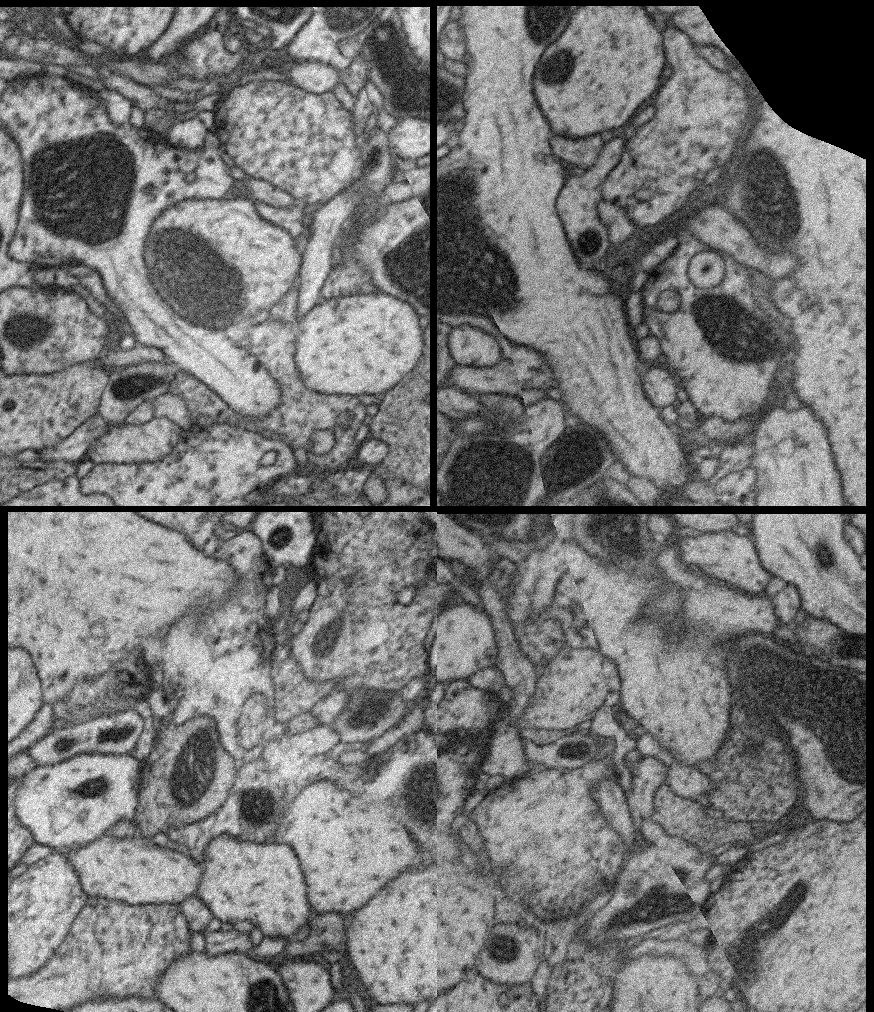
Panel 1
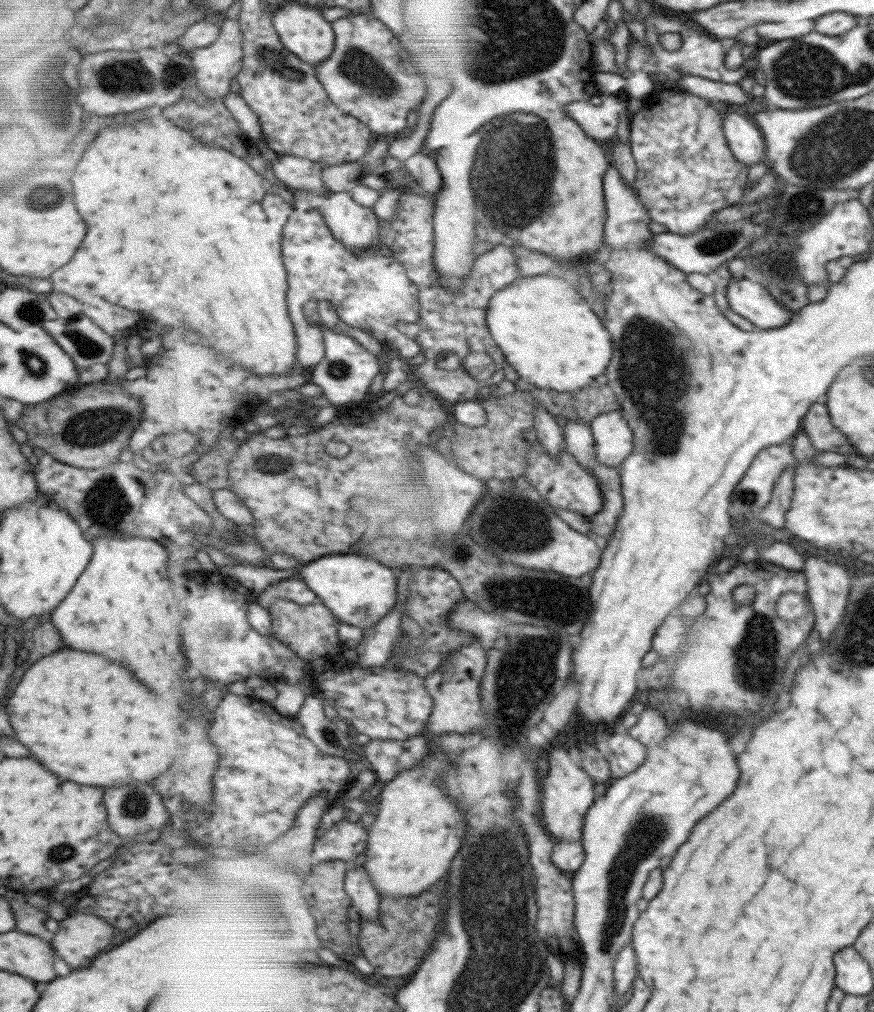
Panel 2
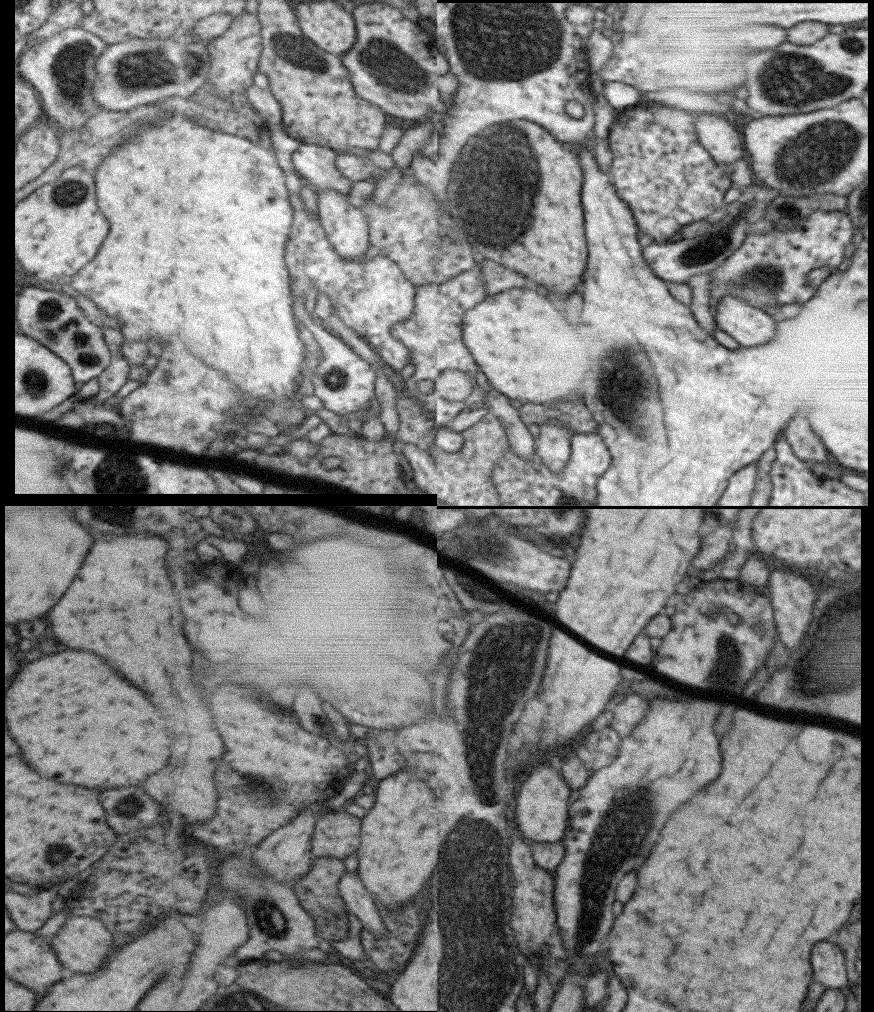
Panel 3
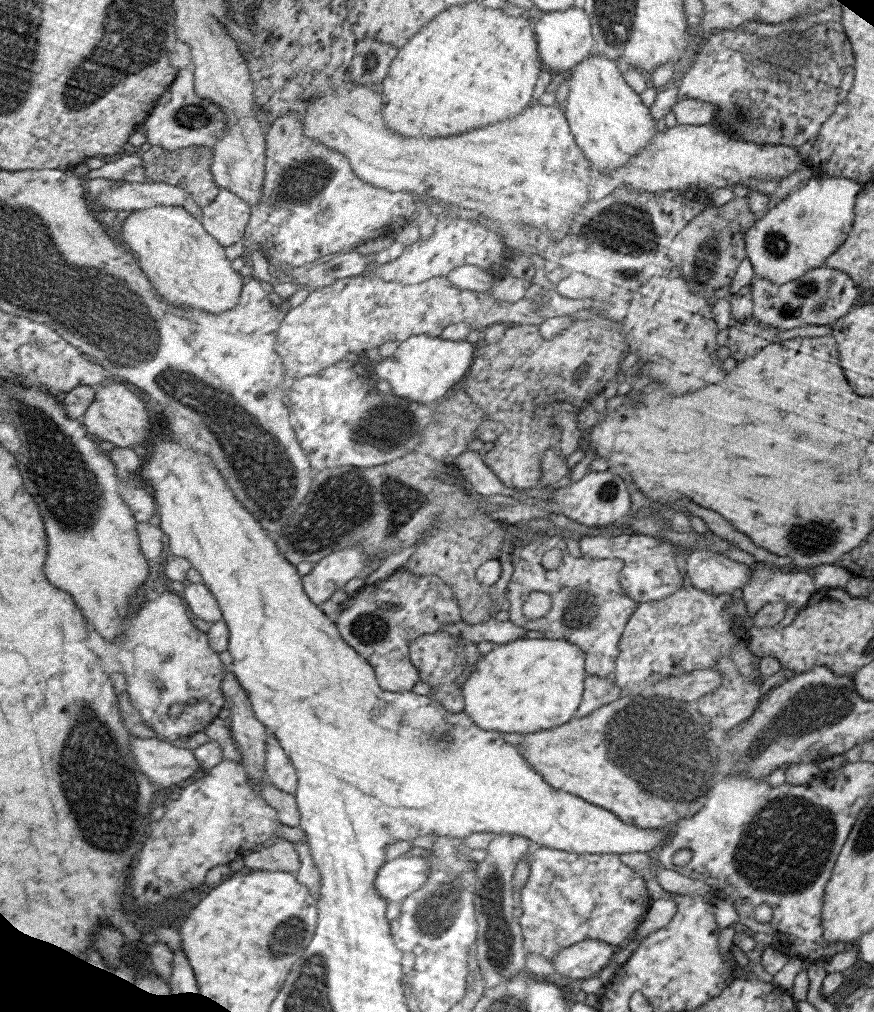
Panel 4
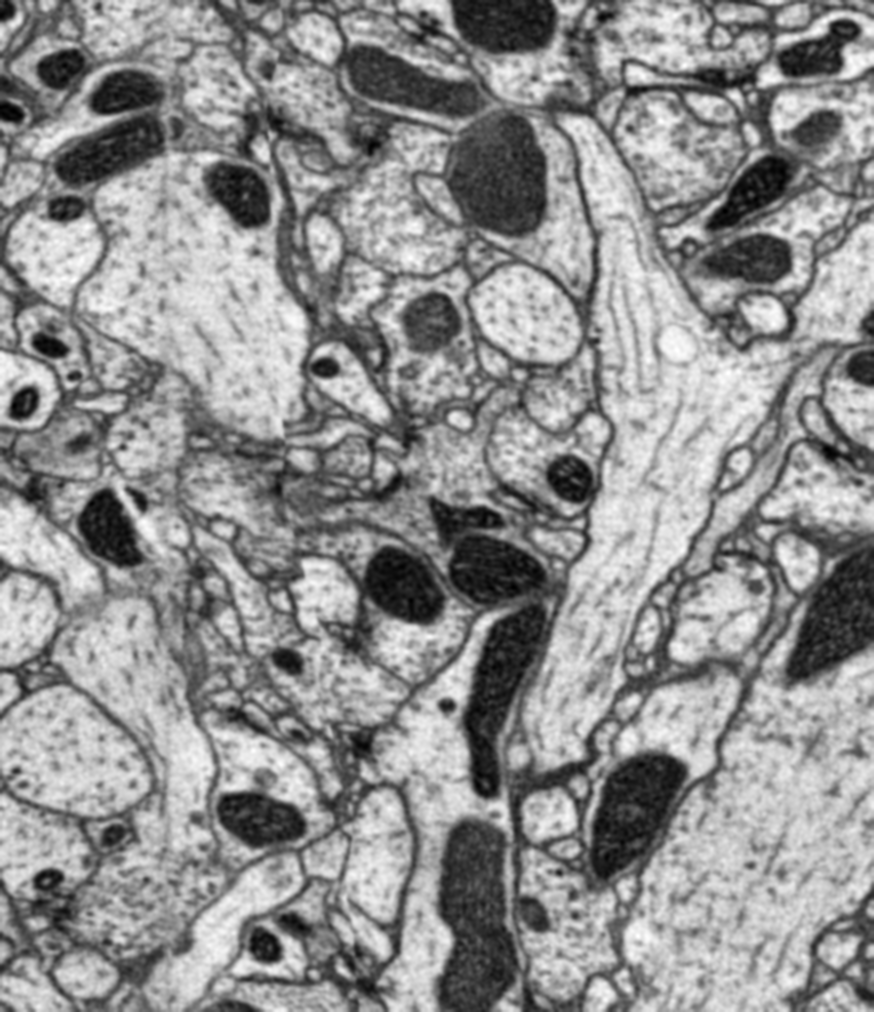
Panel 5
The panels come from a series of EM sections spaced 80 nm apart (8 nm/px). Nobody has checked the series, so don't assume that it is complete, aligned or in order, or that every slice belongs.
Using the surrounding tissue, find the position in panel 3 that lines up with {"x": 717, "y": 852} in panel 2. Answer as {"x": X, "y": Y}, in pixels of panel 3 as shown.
{"x": 698, "y": 848}

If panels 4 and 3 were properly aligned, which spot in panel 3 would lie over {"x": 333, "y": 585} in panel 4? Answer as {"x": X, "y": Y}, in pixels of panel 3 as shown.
{"x": 543, "y": 560}

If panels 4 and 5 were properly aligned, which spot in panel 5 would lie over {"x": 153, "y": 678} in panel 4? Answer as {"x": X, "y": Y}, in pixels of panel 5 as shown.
{"x": 742, "y": 626}

